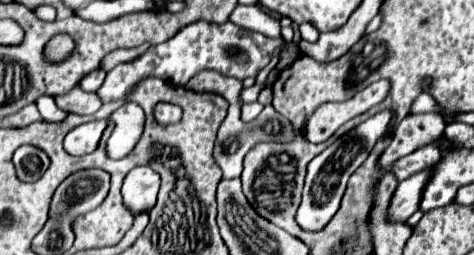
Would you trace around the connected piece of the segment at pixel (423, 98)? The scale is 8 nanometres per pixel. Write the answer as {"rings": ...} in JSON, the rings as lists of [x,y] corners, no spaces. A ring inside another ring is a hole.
{"rings":[[[421,93],[415,99],[415,103],[411,105],[409,115],[417,115],[417,113],[439,113],[439,115],[443,115],[445,111],[443,111],[439,103],[435,103],[435,99],[429,93]]]}

